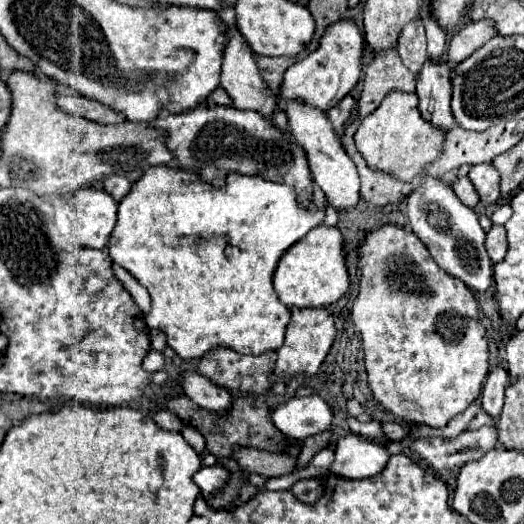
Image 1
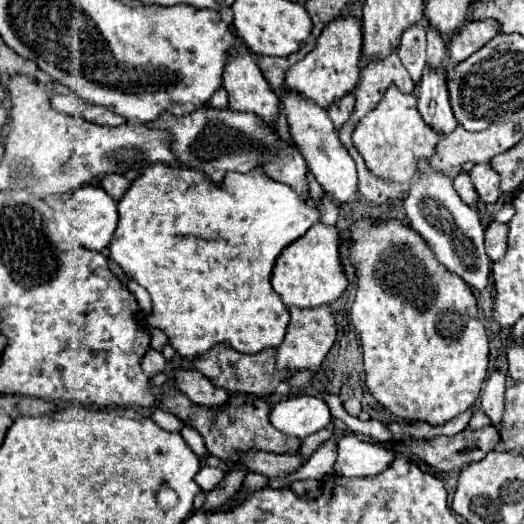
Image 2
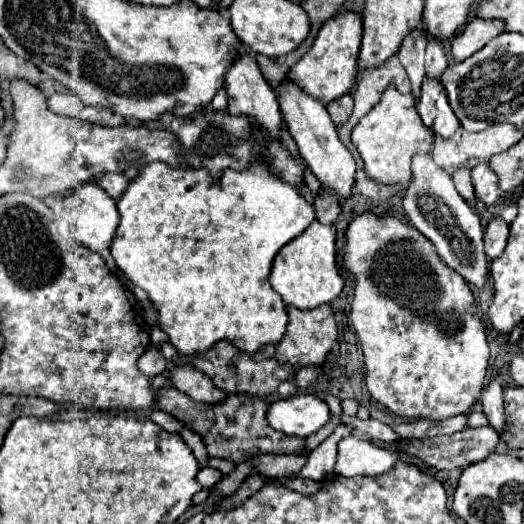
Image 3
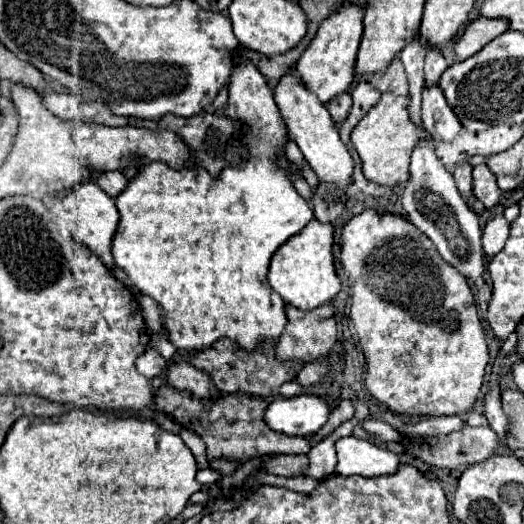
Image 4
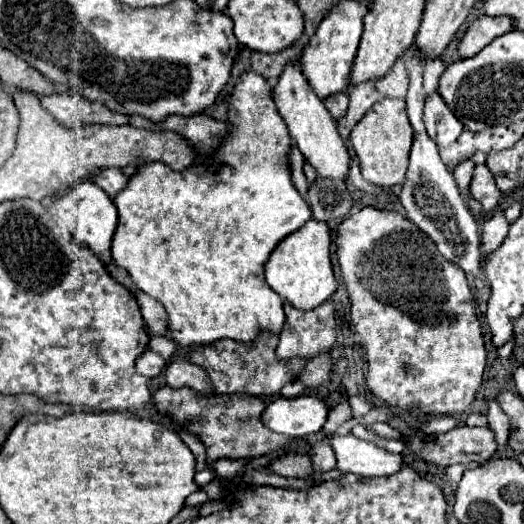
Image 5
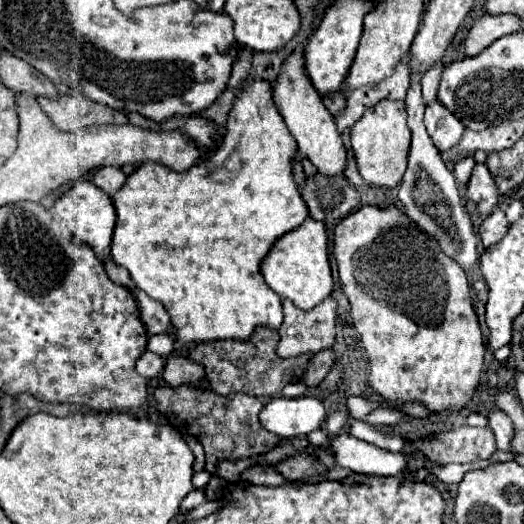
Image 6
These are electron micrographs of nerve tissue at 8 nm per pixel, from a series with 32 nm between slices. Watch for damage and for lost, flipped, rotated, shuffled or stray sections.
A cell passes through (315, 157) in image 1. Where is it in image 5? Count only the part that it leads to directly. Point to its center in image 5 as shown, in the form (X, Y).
(308, 119)

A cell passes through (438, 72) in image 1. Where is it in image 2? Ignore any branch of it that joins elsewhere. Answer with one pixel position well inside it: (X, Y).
(433, 98)

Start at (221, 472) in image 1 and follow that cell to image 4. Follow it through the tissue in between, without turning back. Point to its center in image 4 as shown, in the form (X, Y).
(208, 476)

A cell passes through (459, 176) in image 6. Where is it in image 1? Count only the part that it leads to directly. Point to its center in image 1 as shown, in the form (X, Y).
(463, 187)

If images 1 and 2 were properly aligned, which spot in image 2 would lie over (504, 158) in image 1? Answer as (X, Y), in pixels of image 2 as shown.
(504, 158)

